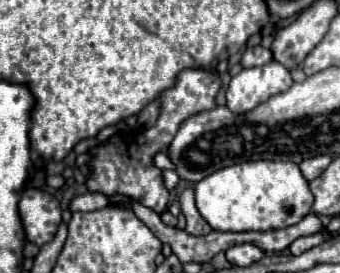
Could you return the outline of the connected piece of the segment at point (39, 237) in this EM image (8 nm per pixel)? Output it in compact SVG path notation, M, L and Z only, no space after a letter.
M27 189L19 201L19 213L27 241L41 247L55 237L61 223L61 207L59 201L47 191Z

